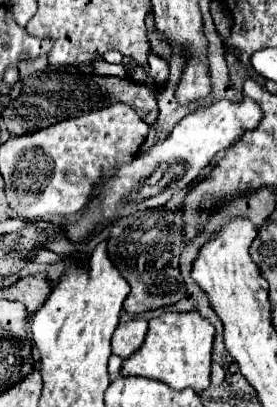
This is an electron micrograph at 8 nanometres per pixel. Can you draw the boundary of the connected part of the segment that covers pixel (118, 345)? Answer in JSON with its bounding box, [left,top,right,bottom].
[112,319,148,359]

